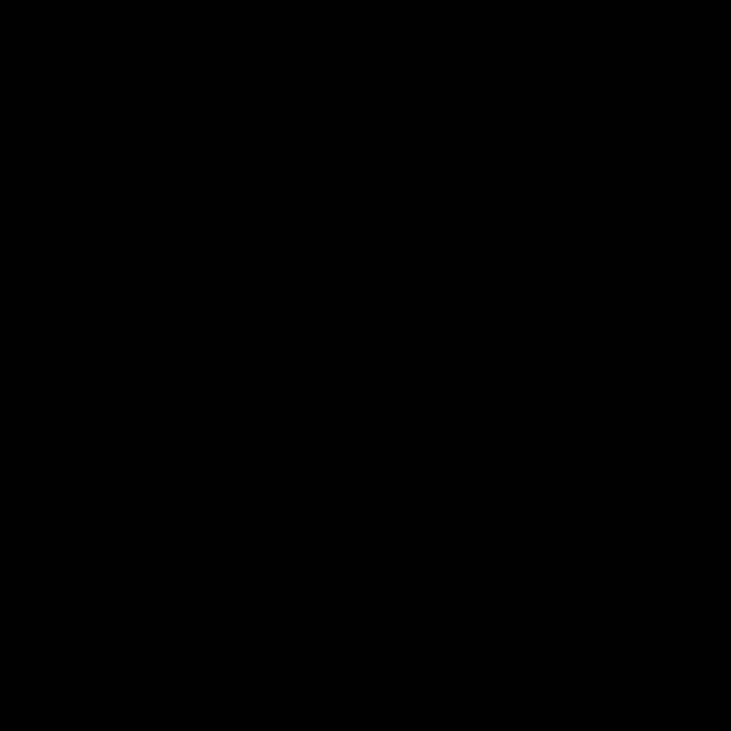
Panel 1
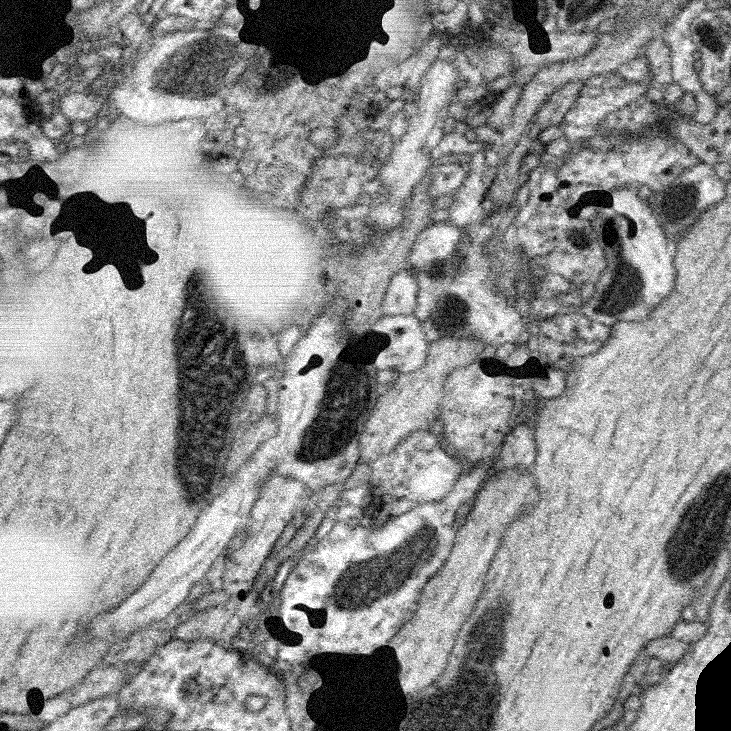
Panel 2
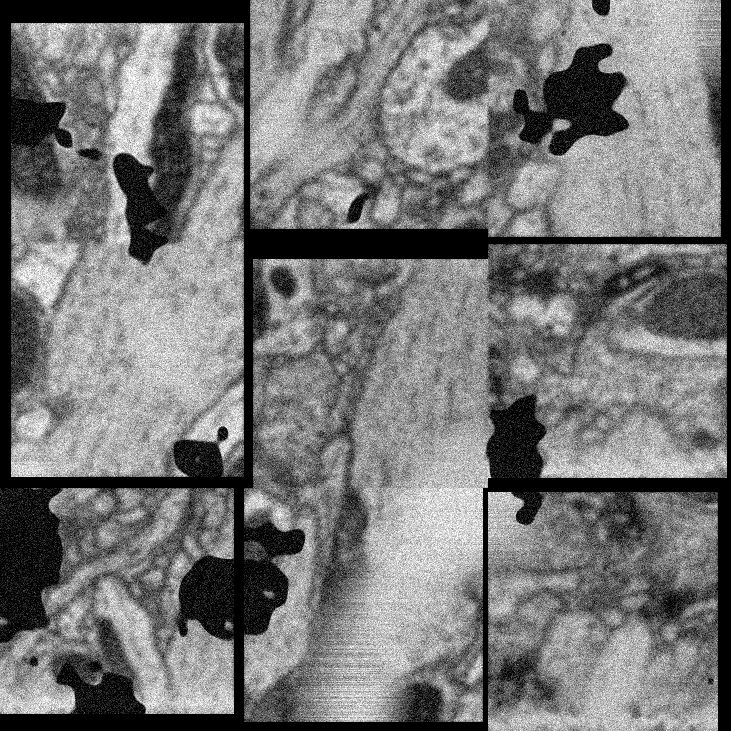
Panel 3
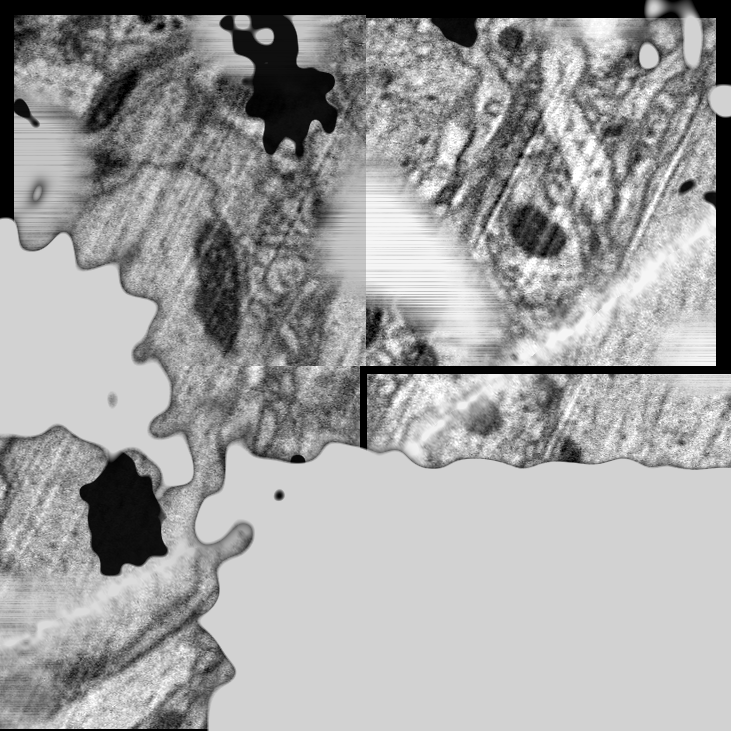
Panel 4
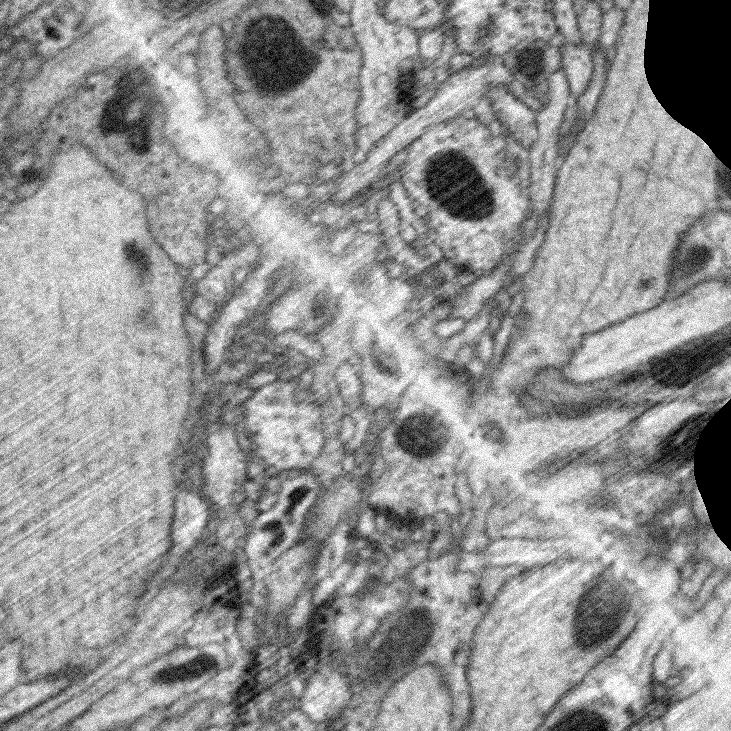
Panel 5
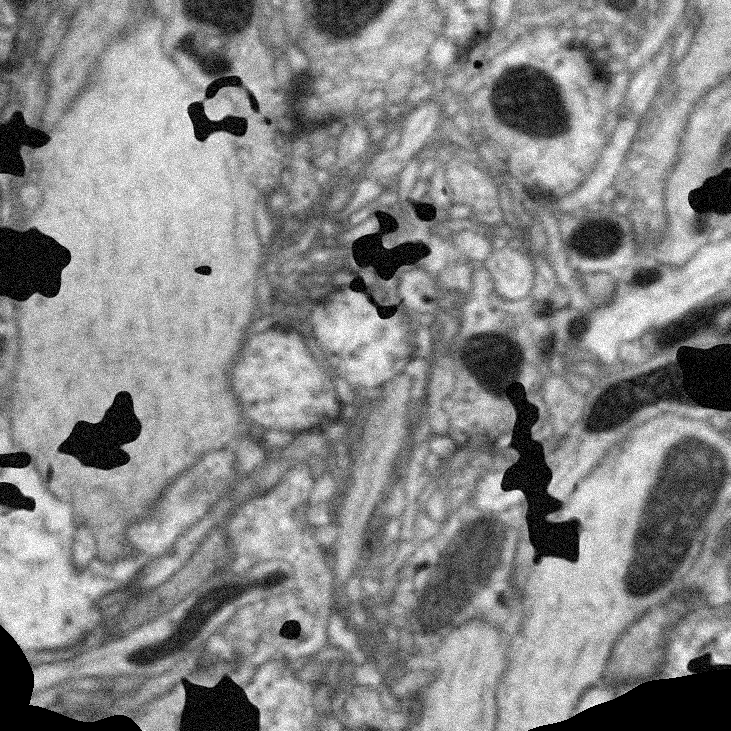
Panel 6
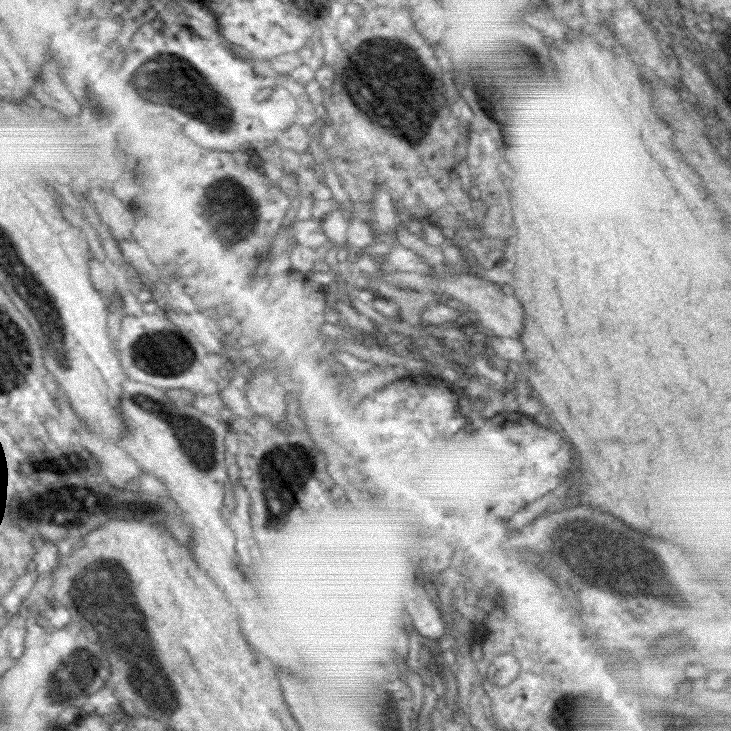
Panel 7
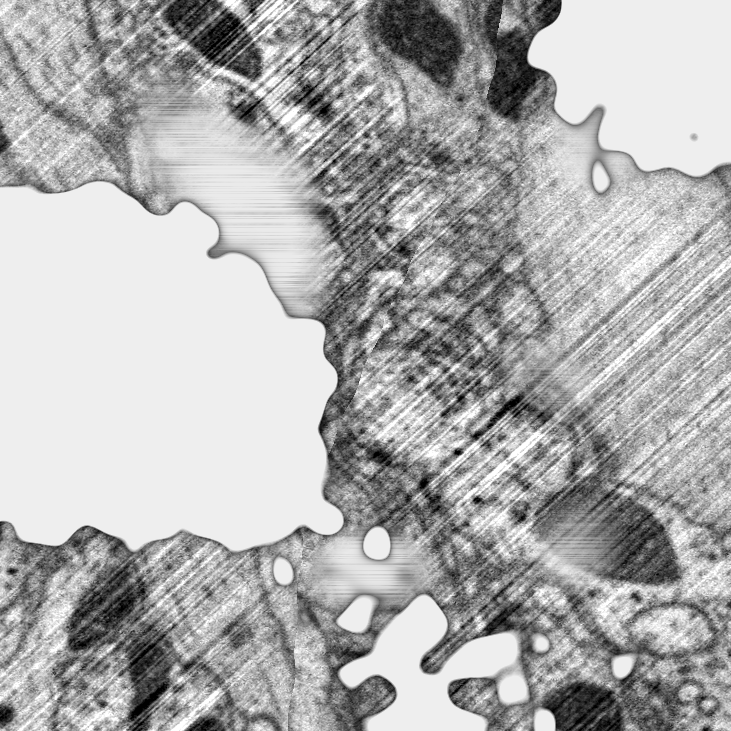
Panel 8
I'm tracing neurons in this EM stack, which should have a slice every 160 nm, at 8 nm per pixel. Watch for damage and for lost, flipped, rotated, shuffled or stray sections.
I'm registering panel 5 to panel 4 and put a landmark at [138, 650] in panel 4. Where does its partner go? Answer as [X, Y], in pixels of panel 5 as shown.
[101, 697]

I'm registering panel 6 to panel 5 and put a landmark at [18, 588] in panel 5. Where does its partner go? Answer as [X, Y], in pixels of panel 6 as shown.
[87, 497]

